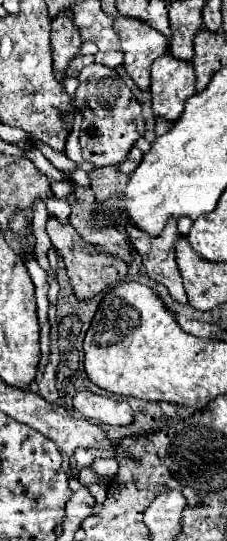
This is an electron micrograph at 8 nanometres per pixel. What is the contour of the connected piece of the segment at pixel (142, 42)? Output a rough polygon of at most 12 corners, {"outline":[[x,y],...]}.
{"outline":[[121,16],[125,72],[149,90],[151,64],[167,54],[165,36]]}

